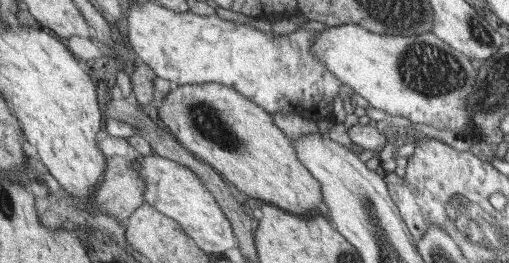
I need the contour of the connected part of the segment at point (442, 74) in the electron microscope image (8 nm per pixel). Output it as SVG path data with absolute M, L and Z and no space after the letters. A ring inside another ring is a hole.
M354 24L332 26L318 31L314 38L313 52L331 73L337 75L342 84L356 90L376 110L382 110L393 118L403 115L414 124L428 124L438 130L449 130L466 137L472 137L472 132L477 130L472 117L466 113L466 98L476 90L477 71L468 56L450 48L432 31L402 36L378 34Z

